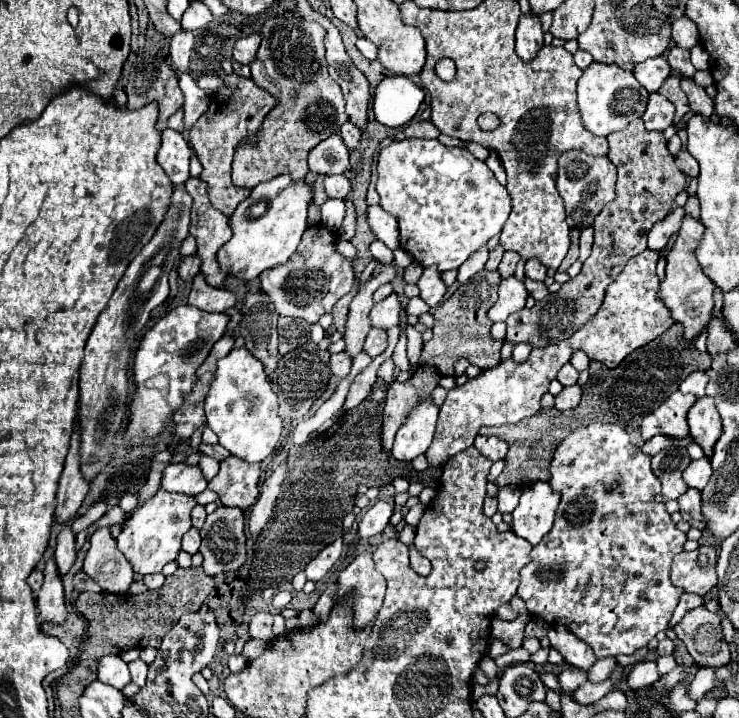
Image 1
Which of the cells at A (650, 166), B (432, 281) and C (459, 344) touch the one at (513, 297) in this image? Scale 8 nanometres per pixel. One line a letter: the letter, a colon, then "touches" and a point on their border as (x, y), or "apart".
A: touches (514, 312)
B: apart
C: touches (494, 302)

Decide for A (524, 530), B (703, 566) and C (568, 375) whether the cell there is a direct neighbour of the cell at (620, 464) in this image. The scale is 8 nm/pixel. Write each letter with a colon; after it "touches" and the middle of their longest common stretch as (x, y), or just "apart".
A: touches (554, 514)
B: touches (670, 573)
C: apart

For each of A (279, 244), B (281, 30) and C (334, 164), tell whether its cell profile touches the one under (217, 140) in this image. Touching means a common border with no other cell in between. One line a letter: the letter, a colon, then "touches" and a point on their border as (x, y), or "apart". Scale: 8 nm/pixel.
A: touches (239, 203)
B: touches (255, 135)
C: apart

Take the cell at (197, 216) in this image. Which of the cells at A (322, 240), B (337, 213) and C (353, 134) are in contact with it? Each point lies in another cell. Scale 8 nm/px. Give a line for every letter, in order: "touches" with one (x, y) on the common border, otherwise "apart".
A: apart
B: apart
C: apart

